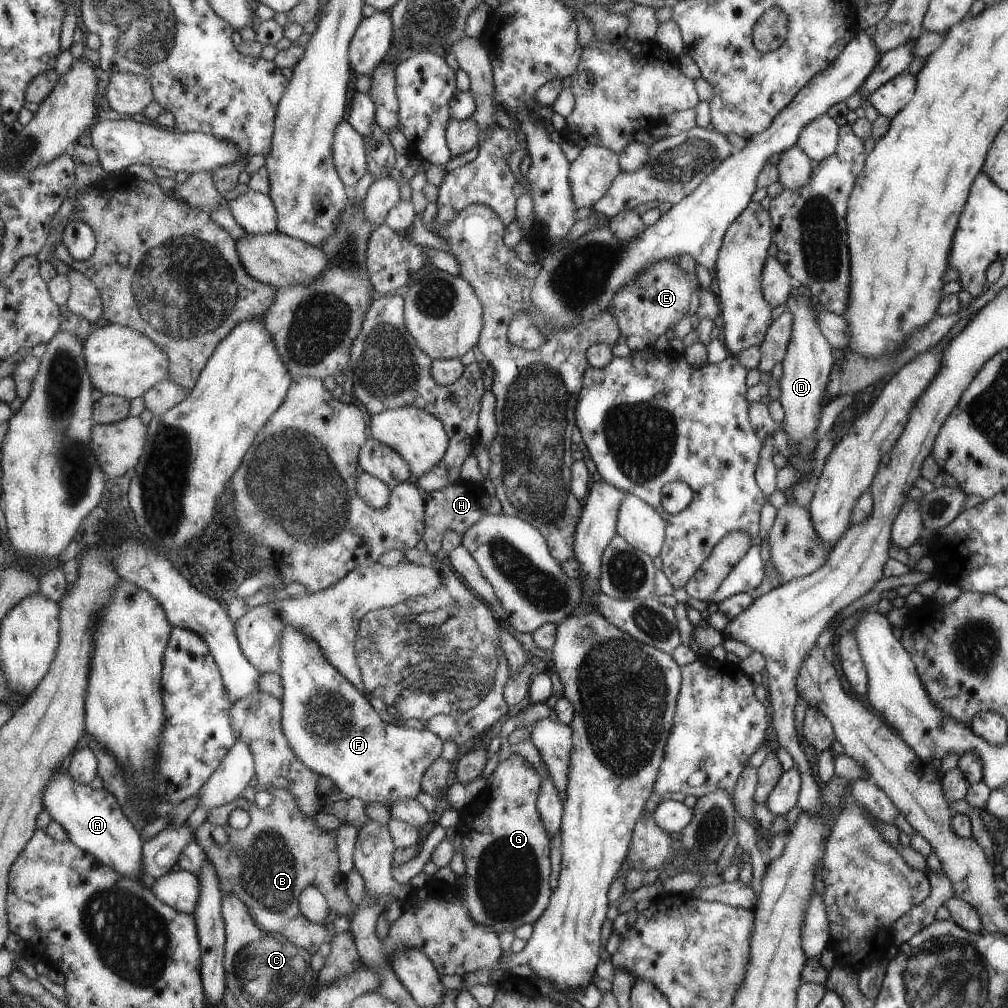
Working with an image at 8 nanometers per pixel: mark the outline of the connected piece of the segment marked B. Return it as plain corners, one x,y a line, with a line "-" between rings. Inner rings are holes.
285,787
275,788
272,790
274,797
272,803
266,808
259,808
254,802
249,802
243,797
238,797
222,806
213,808
209,812
209,816
205,823
196,831
196,841
201,844
203,850
207,852
207,857
219,876
222,894
235,894
239,896
241,901
249,908
253,920
261,930
265,932
277,932
285,934
292,944
307,950
314,955
319,946
323,943
332,945
333,940
337,936
337,928
335,928
335,918
338,916
351,916
357,910
356,900
349,895
348,876
341,872
340,855
338,854
338,839
336,831
333,828
325,830
317,824
317,815
305,814
300,808
297,798
286,790
-
239,808
247,812
250,816
250,822
246,828
237,830
229,824
229,816
231,812
-
220,826
228,835
228,842
217,844
213,838
213,830
-
309,886
319,888
327,901
329,902
329,916
327,916
326,924
315,924
310,922
303,912
301,912
301,904
299,898
303,894
303,890

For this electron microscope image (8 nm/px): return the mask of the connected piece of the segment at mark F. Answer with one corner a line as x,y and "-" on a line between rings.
295,626
285,630
281,644
284,661
278,674
285,684
282,700
284,730
305,766
319,775
331,778
345,798
359,798
365,805
380,803
389,810
395,802
401,802
401,798
416,798
424,790
422,781
425,772
441,758
444,741
428,729
419,731
387,724
377,710
373,711
369,698
325,658
319,644
309,640

